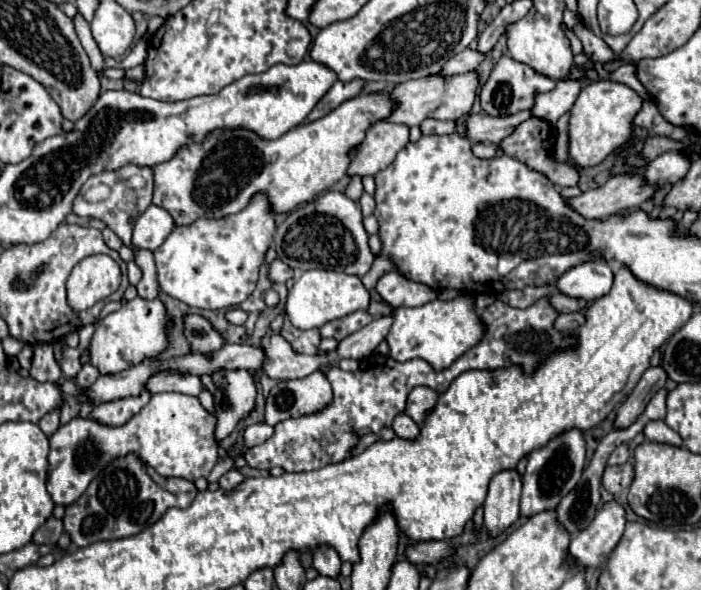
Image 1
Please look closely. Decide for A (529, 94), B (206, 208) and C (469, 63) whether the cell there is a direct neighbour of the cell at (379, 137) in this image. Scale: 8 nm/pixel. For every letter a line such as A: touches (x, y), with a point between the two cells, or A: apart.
A: apart
B: touches (361, 142)
C: apart

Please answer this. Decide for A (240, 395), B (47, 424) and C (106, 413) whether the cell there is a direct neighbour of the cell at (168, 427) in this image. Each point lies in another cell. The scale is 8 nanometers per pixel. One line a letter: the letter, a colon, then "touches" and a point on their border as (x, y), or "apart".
A: touches (215, 427)
B: touches (55, 430)
C: touches (117, 425)

